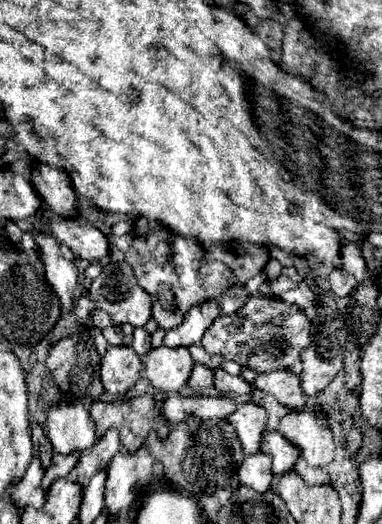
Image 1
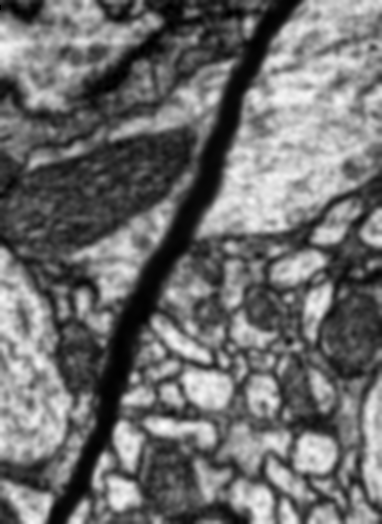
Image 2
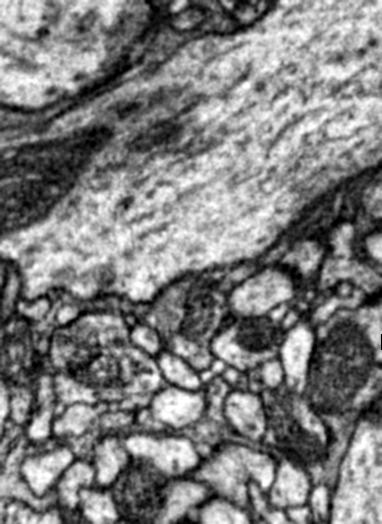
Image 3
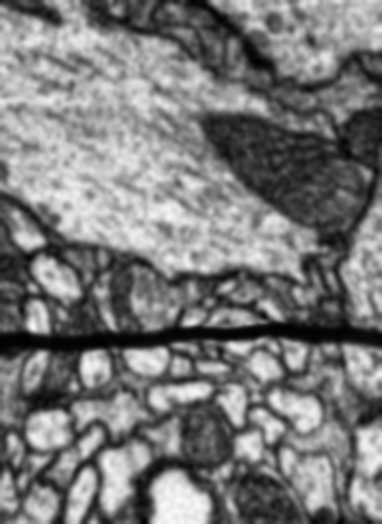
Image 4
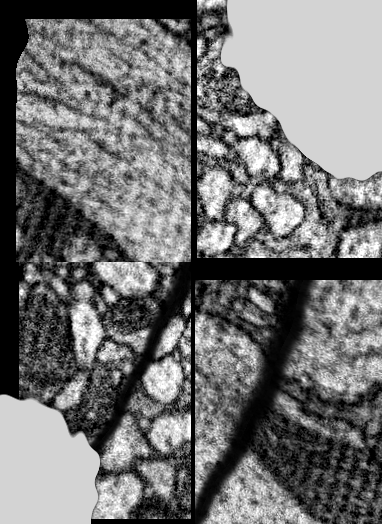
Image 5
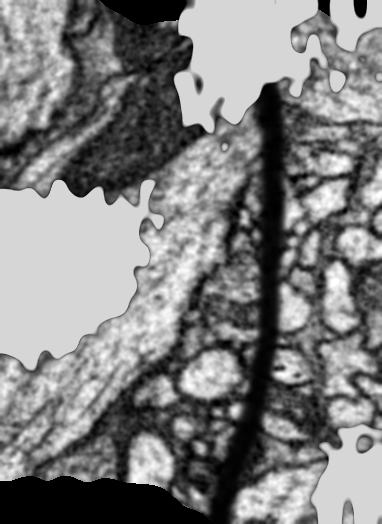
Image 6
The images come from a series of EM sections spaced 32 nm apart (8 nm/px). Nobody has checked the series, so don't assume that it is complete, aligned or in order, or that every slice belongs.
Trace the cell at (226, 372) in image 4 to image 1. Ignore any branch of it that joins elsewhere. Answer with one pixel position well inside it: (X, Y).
(227, 385)

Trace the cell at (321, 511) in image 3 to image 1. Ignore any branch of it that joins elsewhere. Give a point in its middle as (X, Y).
(43, 447)

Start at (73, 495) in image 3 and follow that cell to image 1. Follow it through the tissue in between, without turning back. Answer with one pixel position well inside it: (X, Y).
(285, 456)

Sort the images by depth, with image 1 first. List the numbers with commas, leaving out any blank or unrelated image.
1, 2, 4, 6, 5, 3

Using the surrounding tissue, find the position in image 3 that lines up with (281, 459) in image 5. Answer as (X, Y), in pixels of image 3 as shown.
(68, 174)

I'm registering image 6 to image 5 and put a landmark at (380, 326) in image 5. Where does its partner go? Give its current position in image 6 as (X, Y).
(8, 39)

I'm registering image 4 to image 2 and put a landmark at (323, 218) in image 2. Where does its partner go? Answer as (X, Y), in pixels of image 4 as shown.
(31, 217)

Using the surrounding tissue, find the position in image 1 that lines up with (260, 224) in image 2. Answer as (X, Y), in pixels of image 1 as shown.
(120, 202)

